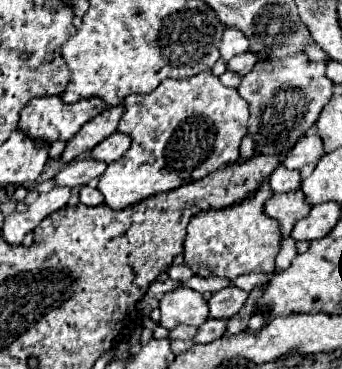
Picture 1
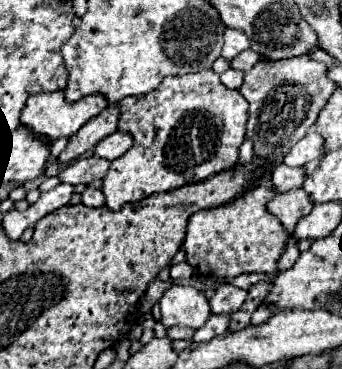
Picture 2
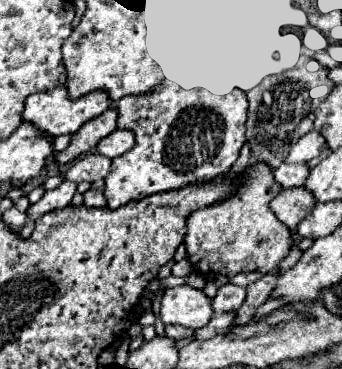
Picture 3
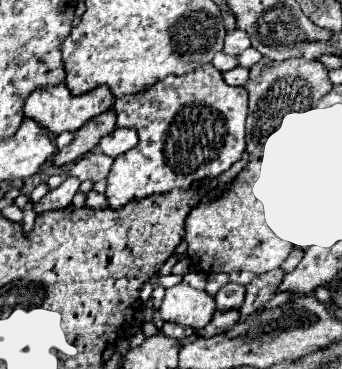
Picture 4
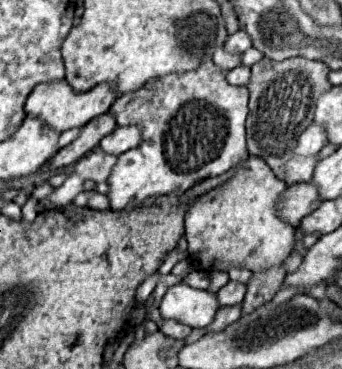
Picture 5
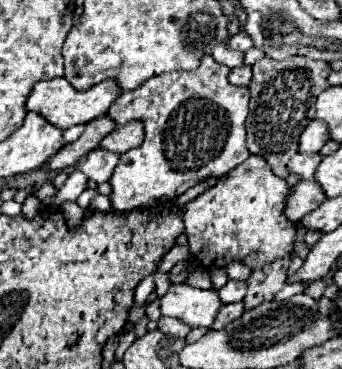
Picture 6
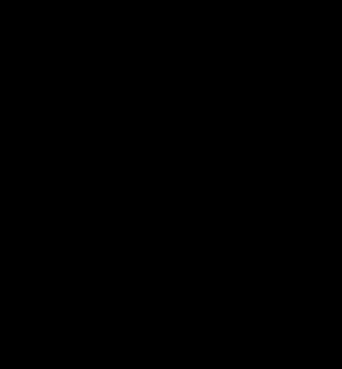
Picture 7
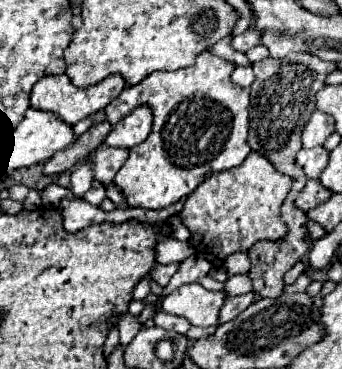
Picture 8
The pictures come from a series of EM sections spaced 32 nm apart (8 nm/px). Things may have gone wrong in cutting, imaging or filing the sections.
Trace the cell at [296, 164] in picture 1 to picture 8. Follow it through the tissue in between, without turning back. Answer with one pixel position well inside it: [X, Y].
[321, 126]

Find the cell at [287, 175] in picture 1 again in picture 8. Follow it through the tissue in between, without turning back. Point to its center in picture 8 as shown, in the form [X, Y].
[315, 160]

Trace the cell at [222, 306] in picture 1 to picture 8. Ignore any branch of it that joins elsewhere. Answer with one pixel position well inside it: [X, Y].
[238, 284]

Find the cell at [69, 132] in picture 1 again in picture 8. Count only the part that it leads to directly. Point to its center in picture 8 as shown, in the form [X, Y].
[56, 94]

